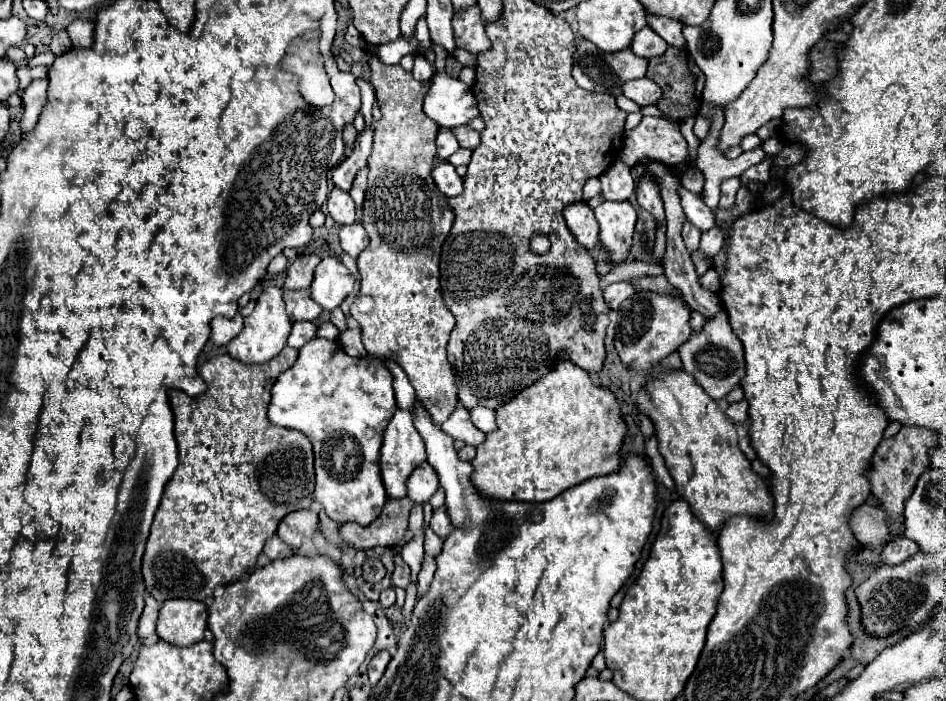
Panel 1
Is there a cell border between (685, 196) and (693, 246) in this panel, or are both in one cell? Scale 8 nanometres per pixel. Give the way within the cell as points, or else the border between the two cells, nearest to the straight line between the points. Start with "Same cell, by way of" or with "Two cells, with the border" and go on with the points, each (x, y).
Two cells, with the border (687, 221), (691, 222), (694, 226), (696, 226), (696, 228), (699, 228), (702, 232)

